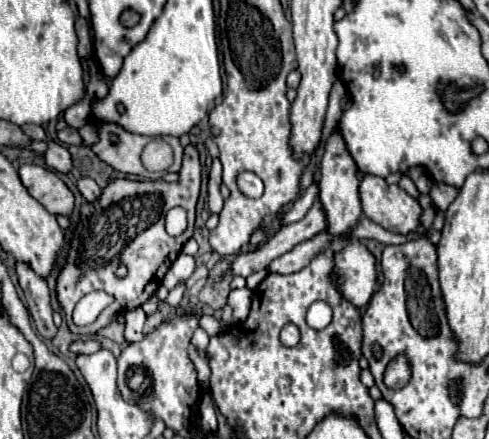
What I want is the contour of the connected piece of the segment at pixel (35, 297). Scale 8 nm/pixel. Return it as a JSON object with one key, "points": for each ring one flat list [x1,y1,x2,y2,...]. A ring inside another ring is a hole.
{"points":[[26,264,16,266,16,274,18,274,18,282,20,288,24,290,26,302,28,302,28,310,34,318,34,324,38,328,38,332,44,338,54,338,58,328,52,322,52,306,50,306,50,290,46,286,46,280,42,280,40,276,36,276,32,272,32,268,28,268]]}

